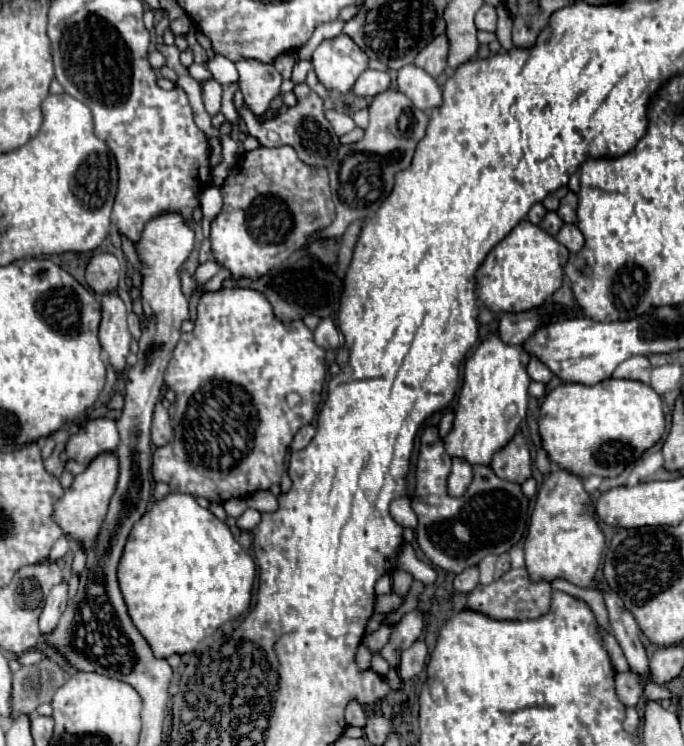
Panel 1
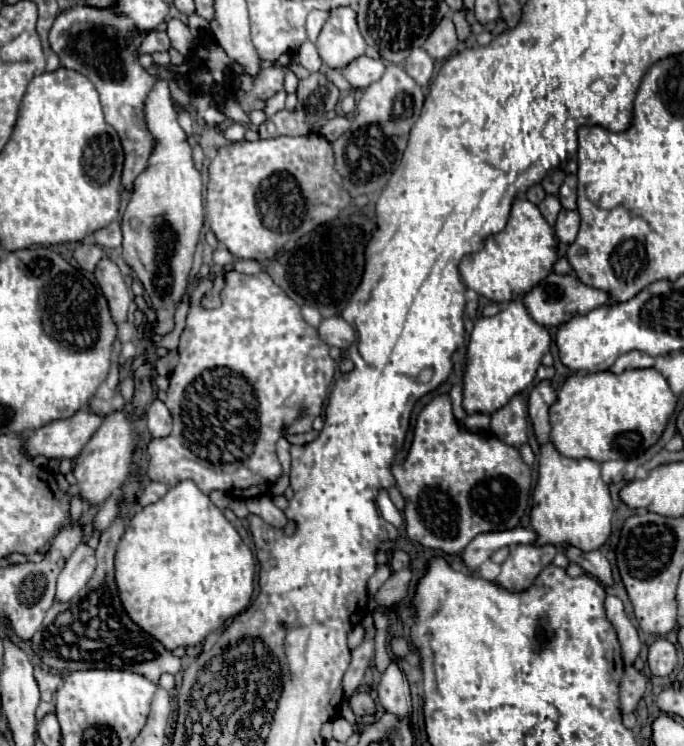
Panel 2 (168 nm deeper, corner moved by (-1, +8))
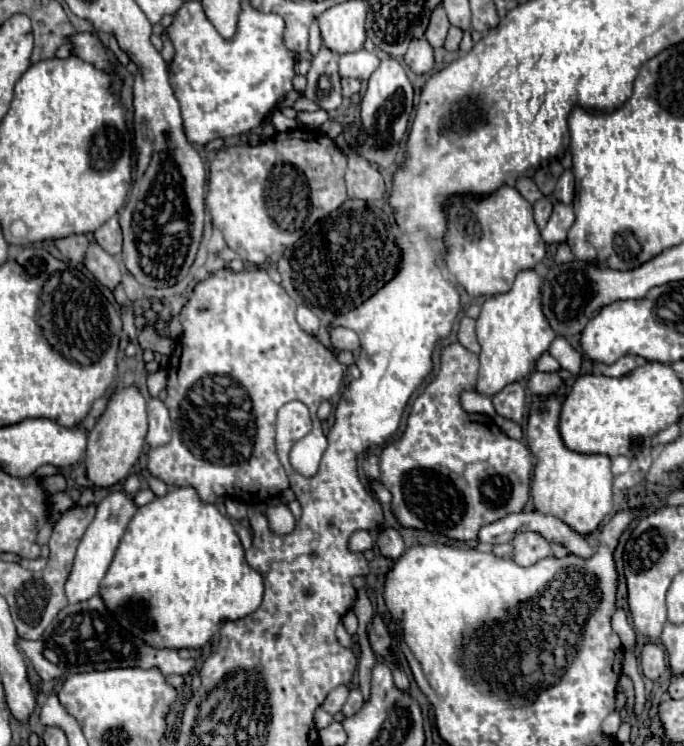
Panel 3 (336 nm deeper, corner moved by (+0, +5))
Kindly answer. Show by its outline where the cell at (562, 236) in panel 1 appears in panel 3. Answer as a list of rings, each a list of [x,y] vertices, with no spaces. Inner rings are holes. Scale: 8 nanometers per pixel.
[[[556,203],[554,211],[548,219],[548,225],[544,227],[542,239],[546,243],[564,243],[566,241],[566,233],[574,223],[574,211],[572,205],[564,205],[564,203]]]

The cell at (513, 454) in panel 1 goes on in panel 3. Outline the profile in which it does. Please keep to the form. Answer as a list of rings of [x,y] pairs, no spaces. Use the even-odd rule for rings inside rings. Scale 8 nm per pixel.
[[[510,383],[492,397],[492,403],[498,415],[520,423],[524,415],[524,403],[526,403],[524,387],[520,383]]]

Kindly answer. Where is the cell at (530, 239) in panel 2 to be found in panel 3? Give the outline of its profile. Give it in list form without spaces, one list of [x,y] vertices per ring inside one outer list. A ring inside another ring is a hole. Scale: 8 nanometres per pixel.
[[[510,185],[494,195],[452,195],[446,205],[446,267],[472,297],[506,293],[518,271],[532,269],[546,255],[532,217],[532,205]]]

